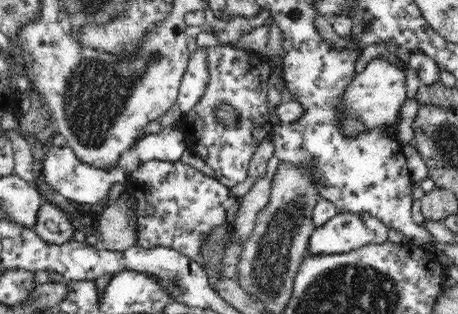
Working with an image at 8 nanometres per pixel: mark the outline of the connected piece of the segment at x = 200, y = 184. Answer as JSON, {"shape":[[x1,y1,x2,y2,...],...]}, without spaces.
{"shape":[[149,160,141,164,133,173,132,178,124,185,125,192,134,198,137,206,137,244,144,248,165,246,184,253,196,262,202,262,200,242,202,238,222,222,230,223,234,220,237,198,230,195,229,189,214,178,209,178,196,168,180,160,163,161]]}

